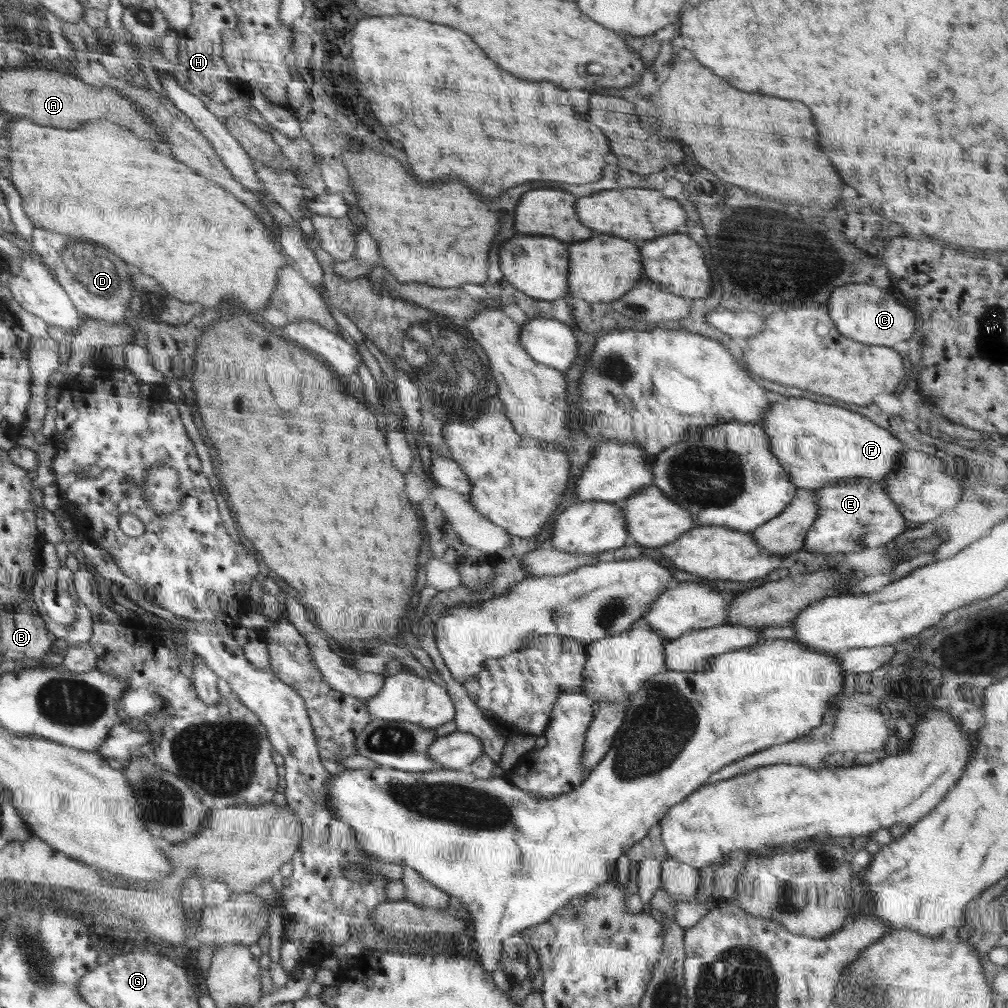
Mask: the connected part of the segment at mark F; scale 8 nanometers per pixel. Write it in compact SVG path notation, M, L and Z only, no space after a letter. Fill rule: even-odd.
M800 394L772 402L760 423L769 436L772 454L787 470L791 483L797 488L819 489L843 478L868 477L880 480L899 469L899 460L905 448L903 442L869 418L840 406L815 402Z

